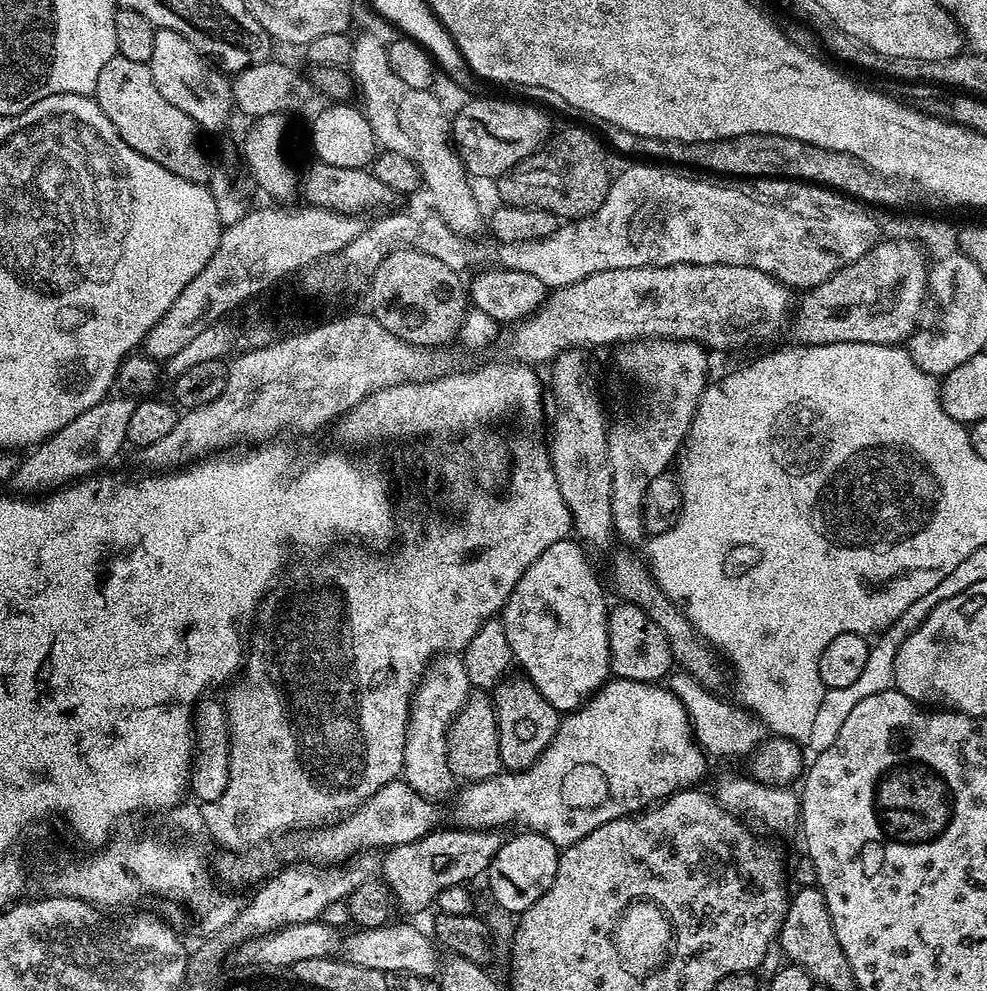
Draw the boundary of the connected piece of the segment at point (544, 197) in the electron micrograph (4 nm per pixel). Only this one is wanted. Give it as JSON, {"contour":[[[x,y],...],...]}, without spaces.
{"contour":[[[564,128],[555,136],[556,133],[495,181],[501,201],[523,208],[550,210],[557,218],[590,216],[602,206],[610,183],[609,177],[604,177],[605,145],[584,128]]]}

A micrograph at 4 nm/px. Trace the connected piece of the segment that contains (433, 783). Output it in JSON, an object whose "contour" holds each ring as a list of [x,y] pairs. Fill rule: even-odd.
{"contour":[[[441,654],[428,665],[412,695],[402,779],[415,792],[427,796],[433,802],[440,802],[443,796],[451,797],[457,787],[458,781],[452,775],[448,761],[448,732],[472,691],[463,659],[456,654]]]}

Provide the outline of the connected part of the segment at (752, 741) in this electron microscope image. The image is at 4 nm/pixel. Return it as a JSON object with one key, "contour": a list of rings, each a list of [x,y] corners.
{"contour":[[[683,670],[671,673],[668,687],[672,693],[686,706],[691,719],[693,736],[697,743],[709,755],[745,756],[756,751],[766,738],[766,727],[755,713],[741,705],[734,705],[718,698],[717,693],[706,689],[688,672]]]}

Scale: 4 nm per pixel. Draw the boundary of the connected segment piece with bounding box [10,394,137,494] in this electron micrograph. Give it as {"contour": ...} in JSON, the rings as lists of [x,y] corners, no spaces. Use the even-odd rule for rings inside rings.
{"contour":[[[117,395],[107,397],[102,403],[68,422],[48,440],[37,445],[21,459],[20,466],[12,476],[10,484],[20,494],[40,494],[67,487],[79,479],[85,479],[97,473],[100,466],[110,461],[125,444],[127,423],[134,414],[137,401],[130,396]]]}

